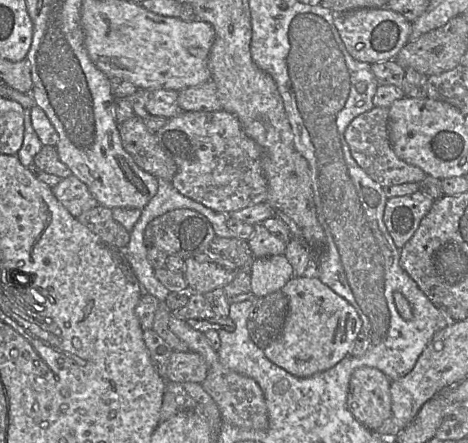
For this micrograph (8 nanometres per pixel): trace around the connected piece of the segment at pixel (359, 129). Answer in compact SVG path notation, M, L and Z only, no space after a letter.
M374 107L352 120L345 131L345 139L351 155L357 164L382 187L410 182L420 183L427 176L426 173L421 168L401 160L392 148L389 136L389 110L388 107Z

